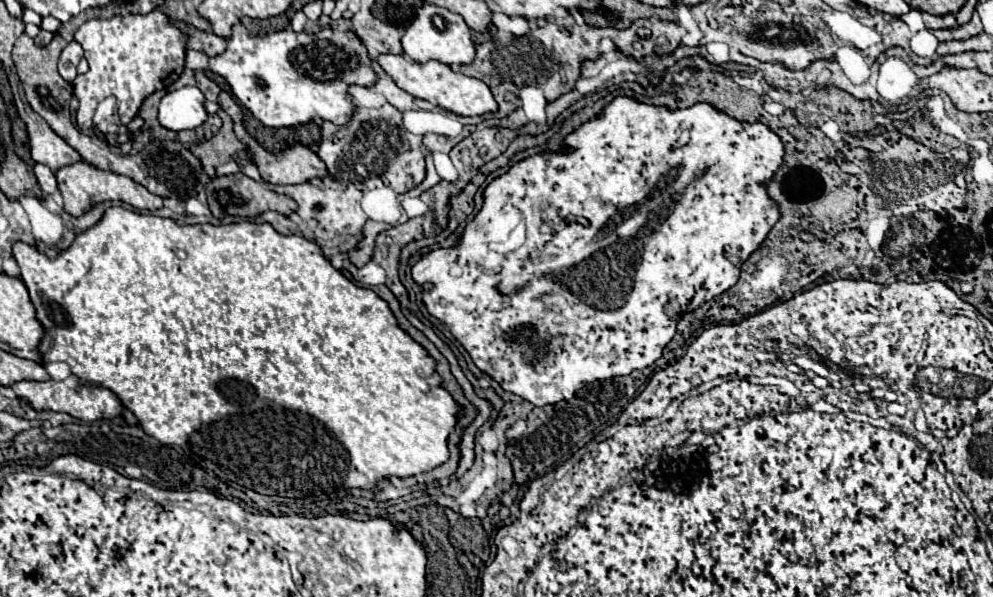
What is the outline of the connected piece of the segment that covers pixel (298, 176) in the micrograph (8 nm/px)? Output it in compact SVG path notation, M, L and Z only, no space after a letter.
M219 92L217 104L233 118L233 122L235 122L235 134L237 134L237 138L253 152L255 164L257 164L257 168L259 168L259 172L261 172L261 178L263 178L265 182L291 186L291 184L311 182L311 178L321 178L321 176L327 174L327 168L325 168L325 164L321 162L321 158L319 158L313 150L309 150L309 148L305 148L305 146L301 146L301 144L289 144L289 146L287 146L283 152L279 152L279 154L271 154L271 152L267 152L263 146L259 146L259 144L247 134L247 130L245 130L245 126L243 126L243 110L241 110L241 106L233 100L233 96L231 96L229 92Z

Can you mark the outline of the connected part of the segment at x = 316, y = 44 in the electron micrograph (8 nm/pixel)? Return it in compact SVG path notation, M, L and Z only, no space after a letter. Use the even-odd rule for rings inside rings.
M237 24L227 38L227 50L223 54L209 58L189 50L185 66L191 70L211 70L227 78L237 100L269 128L291 128L309 122L321 124L325 120L345 126L355 112L347 88L351 84L365 88L377 84L371 58L357 34L333 28L317 34L281 30L265 36L251 36L243 24Z

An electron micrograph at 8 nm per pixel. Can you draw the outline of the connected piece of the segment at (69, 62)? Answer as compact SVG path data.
M69 42L65 46L65 50L61 52L61 58L59 58L59 74L67 80L67 82L73 82L73 78L77 76L77 62L83 58L83 48L79 42Z

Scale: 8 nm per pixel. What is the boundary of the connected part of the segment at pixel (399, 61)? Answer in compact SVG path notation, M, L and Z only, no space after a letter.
M383 54L383 56L379 56L377 62L395 80L395 84L401 90L405 90L407 94L411 94L415 98L427 100L433 106L439 106L439 108L449 110L459 116L483 116L487 112L497 112L497 102L485 82L481 82L477 78L469 78L461 72L453 72L449 66L445 66L441 62L431 60L431 62L419 64L419 62L411 62L405 56L393 56L393 54Z

